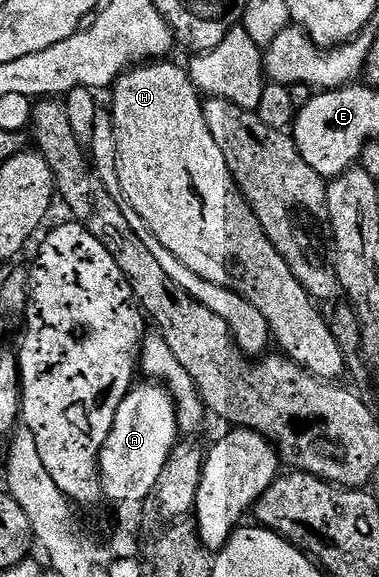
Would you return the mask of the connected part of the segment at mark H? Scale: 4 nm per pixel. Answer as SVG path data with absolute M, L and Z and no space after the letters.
M154 60L149 64L139 64L119 74L118 81L112 87L112 93L114 93L114 99L110 102L108 113L114 125L114 139L116 140L116 176L120 176L120 188L124 188L124 196L128 196L128 204L132 204L132 208L136 208L136 212L140 212L144 224L148 224L150 231L156 235L156 240L160 240L160 244L164 244L164 248L168 248L168 252L172 252L172 256L176 256L176 260L180 260L180 264L192 268L192 272L196 272L201 278L217 286L228 288L235 294L239 294L244 300L254 303L260 316L264 316L264 320L268 320L271 339L282 345L280 348L285 357L291 358L293 362L297 362L299 366L303 366L317 378L341 379L341 374L346 370L348 355L342 351L336 336L331 332L327 315L325 318L318 311L320 309L319 303L310 297L309 292L300 284L300 280L296 280L296 276L292 276L292 268L286 263L284 256L280 256L280 252L276 252L276 248L272 244L272 240L268 240L260 220L256 220L245 196L239 192L237 184L234 183L232 172L224 160L224 152L220 152L220 144L216 144L216 140L212 140L212 132L208 132L208 120L204 120L204 112L202 111L203 99L200 97L200 91L194 87L194 82L190 79L189 73L183 67L181 70L180 67L173 66L170 60Z

